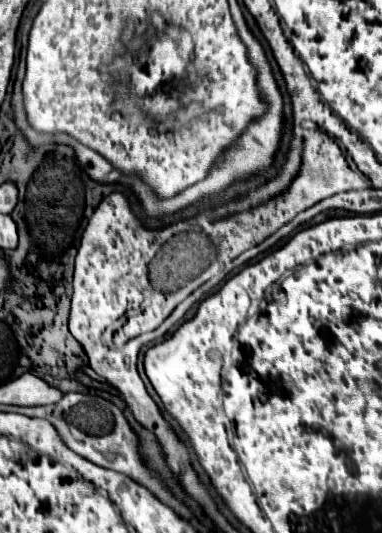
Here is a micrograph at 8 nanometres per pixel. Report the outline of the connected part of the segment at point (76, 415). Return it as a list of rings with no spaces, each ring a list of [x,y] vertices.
[[[65,394],[55,404],[35,406],[35,408],[19,408],[17,412],[31,416],[31,418],[49,420],[55,426],[61,440],[65,442],[65,446],[71,448],[73,452],[77,452],[79,456],[83,456],[85,460],[129,476],[137,484],[151,490],[163,504],[171,506],[175,512],[189,512],[181,502],[177,502],[173,498],[173,494],[161,484],[161,480],[145,468],[139,448],[137,448],[137,436],[129,428],[123,412],[113,402],[107,402],[107,400],[103,400],[99,396],[91,396],[91,394]]]

